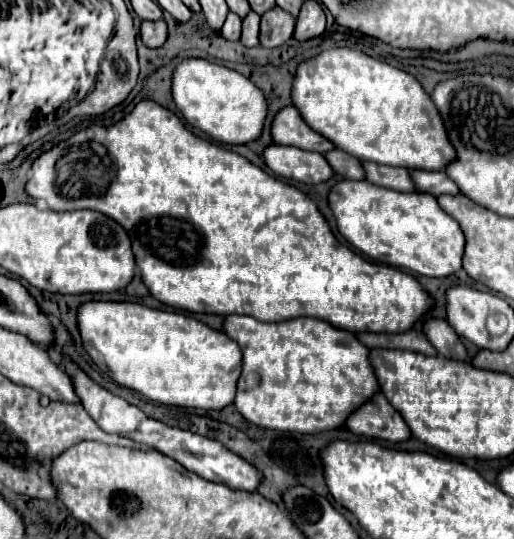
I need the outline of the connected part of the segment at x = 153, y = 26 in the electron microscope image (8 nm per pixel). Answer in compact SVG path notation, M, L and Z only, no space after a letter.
M143 21L141 23L141 41L149 49L159 49L167 41L165 21Z

